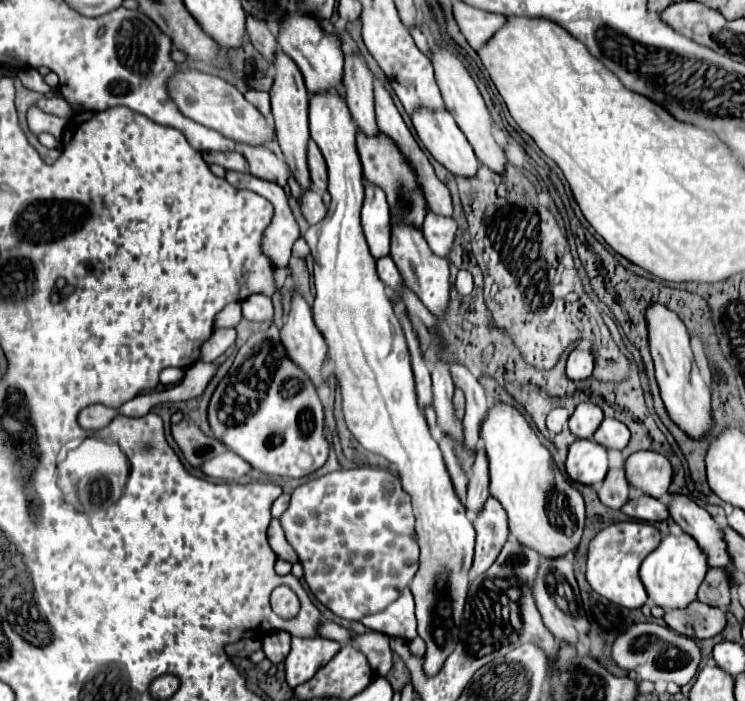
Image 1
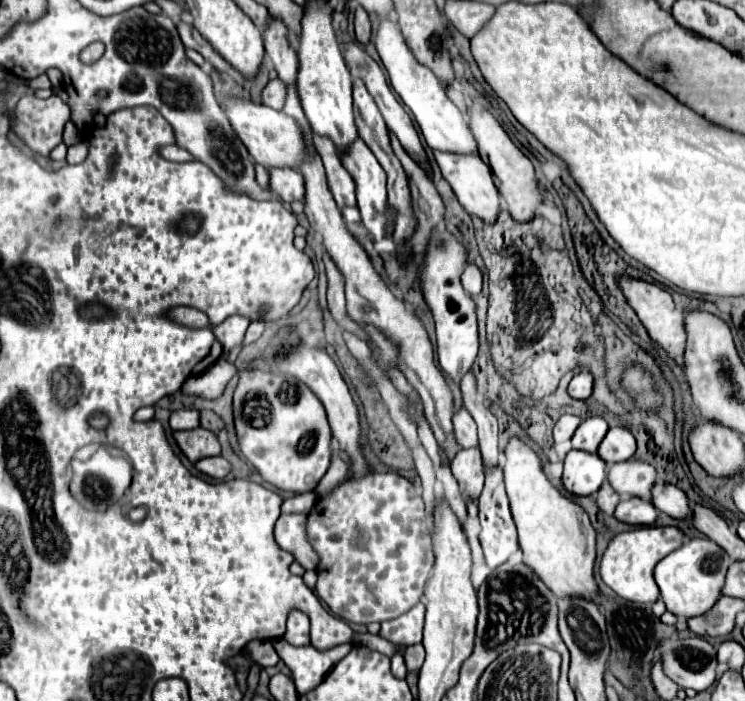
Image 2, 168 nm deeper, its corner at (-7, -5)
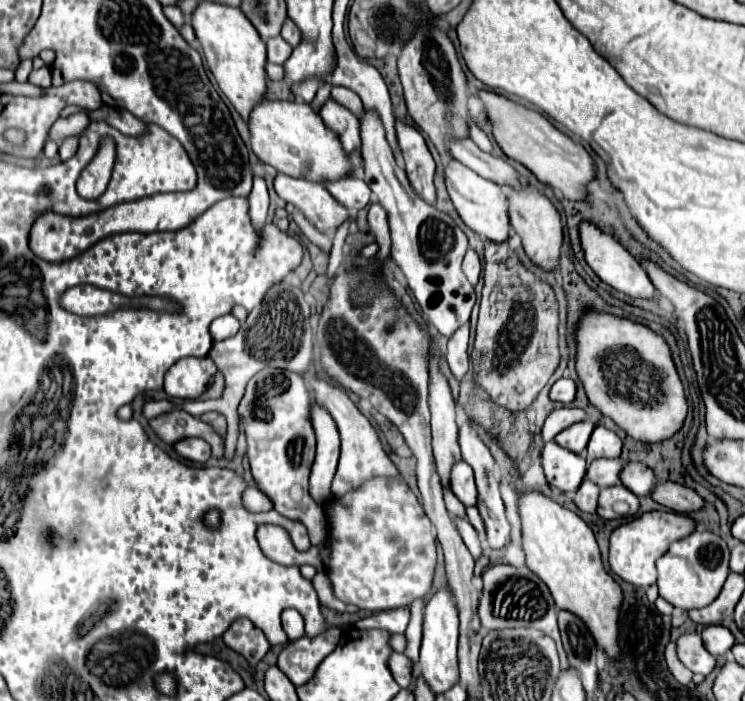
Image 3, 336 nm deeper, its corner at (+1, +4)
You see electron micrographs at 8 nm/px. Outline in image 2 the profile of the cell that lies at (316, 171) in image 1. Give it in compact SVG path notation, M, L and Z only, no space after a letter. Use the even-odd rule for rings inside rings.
M314 137L314 147L322 157L322 163L326 167L326 177L328 177L328 187L334 195L334 201L338 207L350 205L356 207L356 197L354 197L354 181L350 173L344 169L340 163L338 155L334 155L334 147L330 147L330 139L318 139Z

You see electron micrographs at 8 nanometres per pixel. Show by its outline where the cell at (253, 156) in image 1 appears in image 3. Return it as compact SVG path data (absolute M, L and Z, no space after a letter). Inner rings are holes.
M278 174L274 188L282 200L294 204L320 232L338 230L352 216L350 210L338 204L322 184Z

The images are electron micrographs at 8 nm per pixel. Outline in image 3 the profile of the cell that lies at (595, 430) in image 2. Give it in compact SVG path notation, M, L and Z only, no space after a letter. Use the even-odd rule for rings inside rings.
M584 420L584 422L578 422L578 424L562 430L562 432L554 438L554 442L556 442L558 446L574 452L574 454L584 454L592 430L594 430L594 424L592 424L590 420Z

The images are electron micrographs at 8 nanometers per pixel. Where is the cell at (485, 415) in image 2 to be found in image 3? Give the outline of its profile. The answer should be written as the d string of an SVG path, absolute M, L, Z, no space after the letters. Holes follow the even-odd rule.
M466 322L460 326L448 340L448 350L446 350L446 360L452 370L452 374L462 380L462 376L468 370L468 334L470 334L470 324Z

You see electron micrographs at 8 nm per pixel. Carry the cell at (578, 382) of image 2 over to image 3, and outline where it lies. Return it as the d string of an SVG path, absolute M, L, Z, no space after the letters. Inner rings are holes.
M560 378L550 388L550 400L554 400L554 402L568 404L574 400L574 394L576 394L576 384L570 378Z

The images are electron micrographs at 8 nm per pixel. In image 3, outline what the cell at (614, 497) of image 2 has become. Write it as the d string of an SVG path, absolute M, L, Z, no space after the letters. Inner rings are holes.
M584 480L582 486L574 494L574 504L578 506L578 510L594 514L596 506L598 506L598 492L600 492L600 488L594 482Z

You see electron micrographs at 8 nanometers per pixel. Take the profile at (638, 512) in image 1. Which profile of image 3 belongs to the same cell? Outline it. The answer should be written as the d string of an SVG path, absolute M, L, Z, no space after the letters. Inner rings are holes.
M608 486L600 490L596 512L606 520L614 520L622 516L634 516L638 512L638 506L638 498L624 486Z

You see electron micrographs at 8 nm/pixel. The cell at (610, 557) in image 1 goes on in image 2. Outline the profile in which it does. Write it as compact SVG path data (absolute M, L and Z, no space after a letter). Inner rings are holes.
M638 527L632 531L618 533L606 547L600 561L602 581L622 599L636 603L654 603L660 597L660 591L654 583L652 571L654 565L666 557L670 551L682 545L682 531L676 527Z

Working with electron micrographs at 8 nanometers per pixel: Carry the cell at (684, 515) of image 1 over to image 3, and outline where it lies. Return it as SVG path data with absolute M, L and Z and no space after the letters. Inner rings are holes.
M626 462L620 472L620 482L628 490L632 490L636 496L648 496L654 488L654 474L652 470L642 462Z

